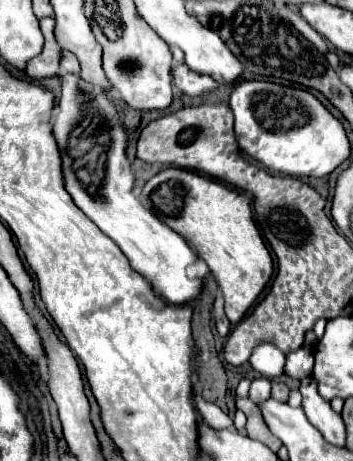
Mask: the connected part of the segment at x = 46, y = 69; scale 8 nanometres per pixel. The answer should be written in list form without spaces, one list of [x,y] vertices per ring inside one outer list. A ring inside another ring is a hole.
[[[49,17],[41,19],[41,31],[45,37],[45,45],[43,45],[41,55],[31,59],[27,67],[27,75],[33,81],[57,77],[61,73],[61,47],[53,35],[53,27],[55,27],[55,19],[49,19]]]

